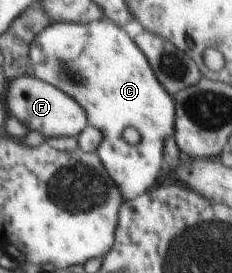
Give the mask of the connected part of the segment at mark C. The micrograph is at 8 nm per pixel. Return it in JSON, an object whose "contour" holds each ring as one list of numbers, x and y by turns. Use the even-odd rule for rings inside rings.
{"contour":[[103,16,90,23,51,23,30,42,28,64,28,73,64,91,84,108,87,124,99,130,103,136,96,154,108,170,112,184,117,184,124,201,147,192,161,172,163,142,173,136,176,130,176,102,163,90,134,41,116,23],[129,127,139,134,138,142,133,145,125,142,121,136,123,130]]}

